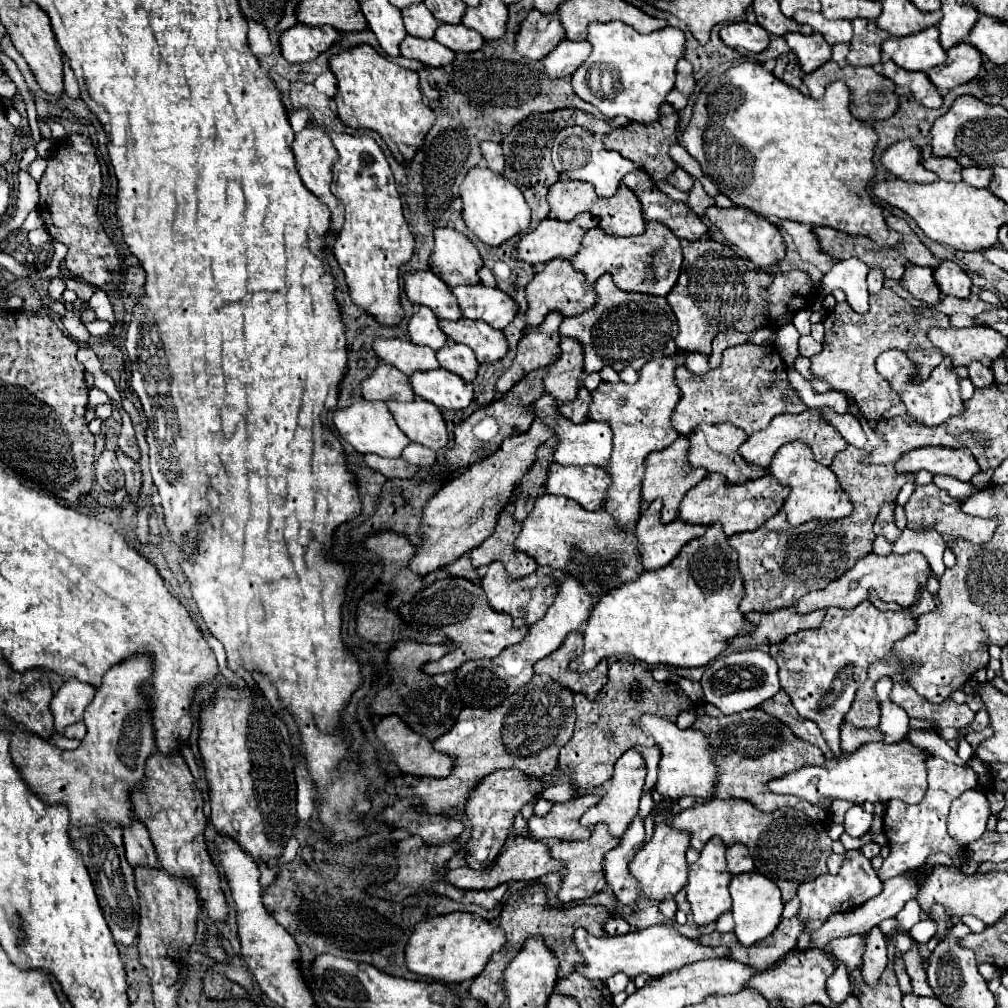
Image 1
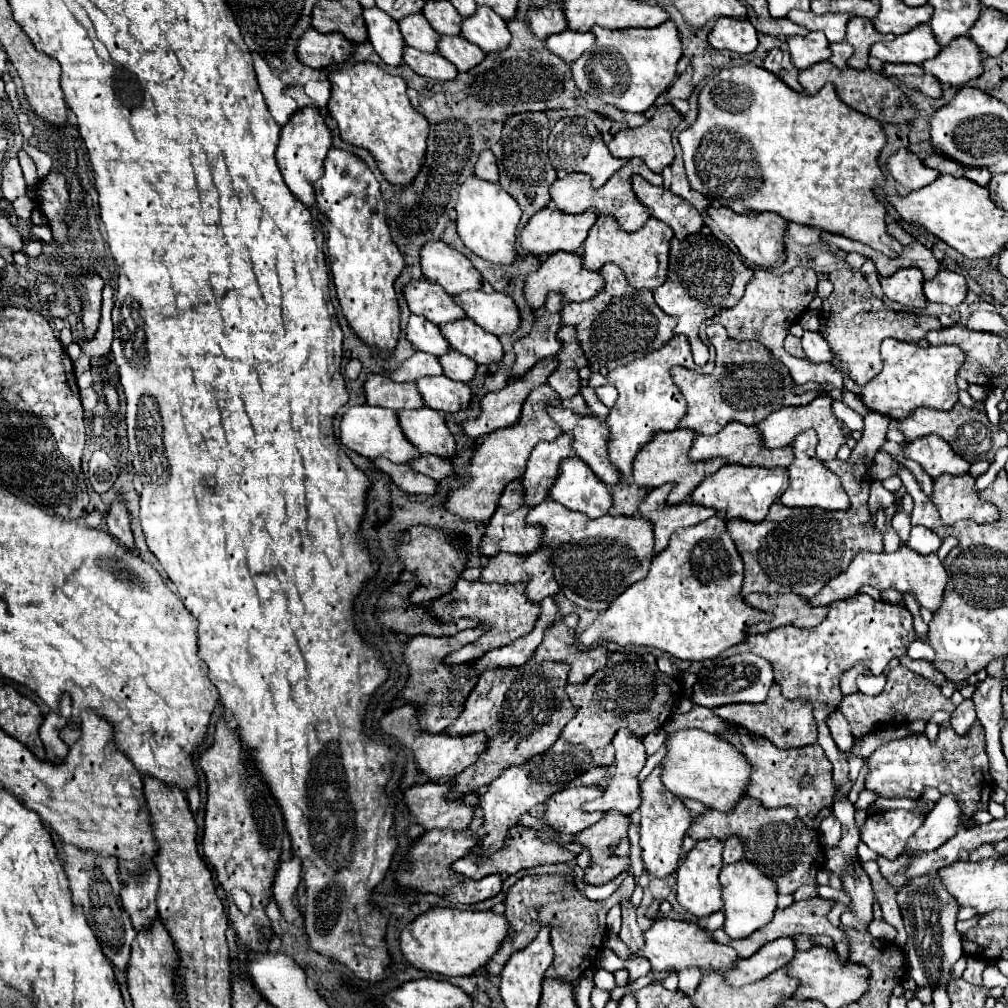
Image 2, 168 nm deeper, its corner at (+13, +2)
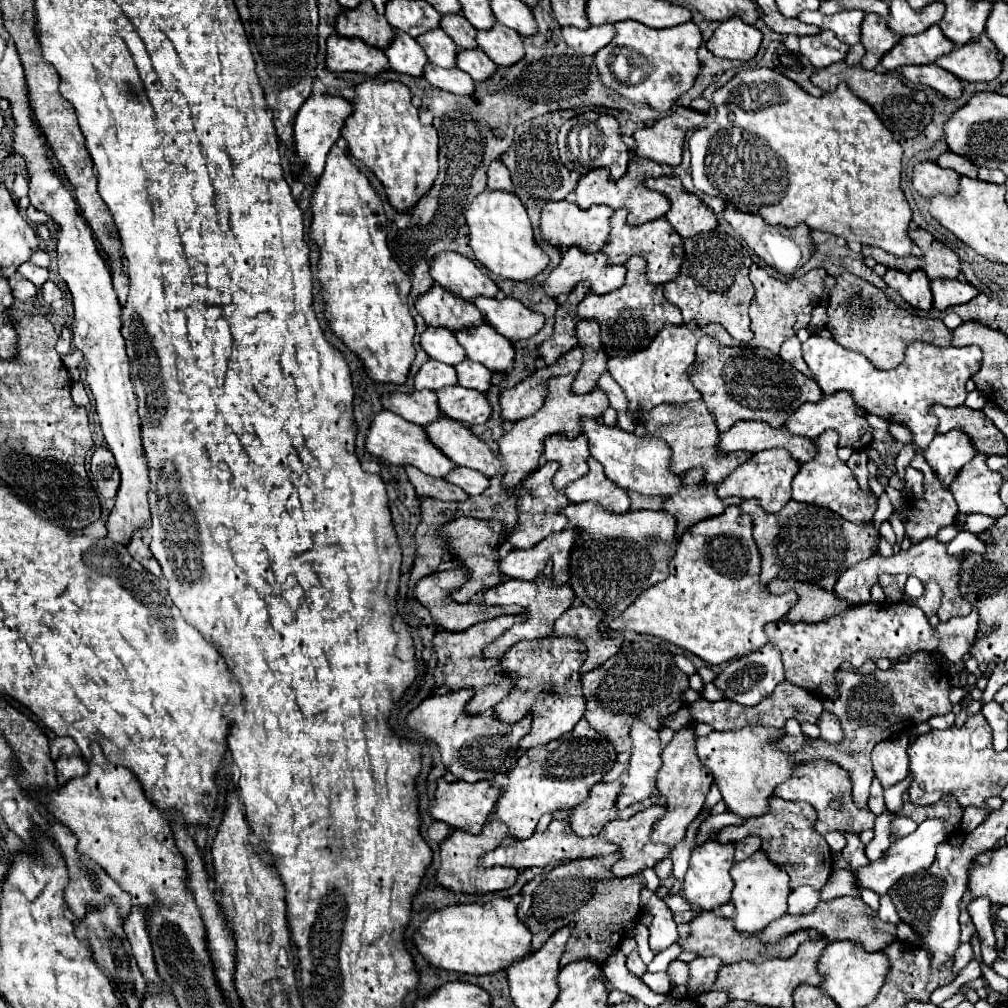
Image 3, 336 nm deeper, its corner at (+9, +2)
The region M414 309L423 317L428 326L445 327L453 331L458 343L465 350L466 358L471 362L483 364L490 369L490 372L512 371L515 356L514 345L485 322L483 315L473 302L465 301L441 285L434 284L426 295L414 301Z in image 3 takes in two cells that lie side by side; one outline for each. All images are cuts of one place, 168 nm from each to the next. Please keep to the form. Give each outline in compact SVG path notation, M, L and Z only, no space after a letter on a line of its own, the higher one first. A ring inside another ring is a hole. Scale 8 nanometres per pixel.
M438 284L414 301L414 309L428 326L445 327L453 332L479 327L485 322L473 302L457 297Z
M484 322L479 327L454 332L466 358L483 364L490 372L507 373L514 367L514 345Z

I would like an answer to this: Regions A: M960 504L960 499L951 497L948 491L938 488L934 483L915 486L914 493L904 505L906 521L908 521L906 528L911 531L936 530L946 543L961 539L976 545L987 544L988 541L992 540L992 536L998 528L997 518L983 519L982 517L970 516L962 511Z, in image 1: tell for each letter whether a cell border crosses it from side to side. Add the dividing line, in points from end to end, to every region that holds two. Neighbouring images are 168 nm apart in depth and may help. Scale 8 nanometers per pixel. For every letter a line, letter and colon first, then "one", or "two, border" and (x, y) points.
A: one

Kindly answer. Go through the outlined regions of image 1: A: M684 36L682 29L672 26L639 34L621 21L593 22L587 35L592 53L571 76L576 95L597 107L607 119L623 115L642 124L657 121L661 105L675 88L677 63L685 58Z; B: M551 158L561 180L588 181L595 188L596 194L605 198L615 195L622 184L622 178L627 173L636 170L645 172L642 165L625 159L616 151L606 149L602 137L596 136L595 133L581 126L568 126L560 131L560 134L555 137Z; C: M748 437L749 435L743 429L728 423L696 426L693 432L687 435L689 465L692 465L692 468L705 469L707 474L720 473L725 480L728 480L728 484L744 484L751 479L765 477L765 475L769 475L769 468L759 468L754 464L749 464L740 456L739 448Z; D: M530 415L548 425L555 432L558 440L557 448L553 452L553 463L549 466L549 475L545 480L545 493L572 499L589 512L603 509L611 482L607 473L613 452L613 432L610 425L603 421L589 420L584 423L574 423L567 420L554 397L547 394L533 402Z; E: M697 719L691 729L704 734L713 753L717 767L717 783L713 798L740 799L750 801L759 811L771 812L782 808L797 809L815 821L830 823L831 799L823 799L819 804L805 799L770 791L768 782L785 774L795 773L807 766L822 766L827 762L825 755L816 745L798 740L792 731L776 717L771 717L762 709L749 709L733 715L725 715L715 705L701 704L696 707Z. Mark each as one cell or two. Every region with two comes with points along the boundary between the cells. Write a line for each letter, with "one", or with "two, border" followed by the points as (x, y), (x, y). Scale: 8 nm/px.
A: one
B: one
C: one
D: two, border (553, 462), (566, 465), (591, 464), (606, 470)
E: one

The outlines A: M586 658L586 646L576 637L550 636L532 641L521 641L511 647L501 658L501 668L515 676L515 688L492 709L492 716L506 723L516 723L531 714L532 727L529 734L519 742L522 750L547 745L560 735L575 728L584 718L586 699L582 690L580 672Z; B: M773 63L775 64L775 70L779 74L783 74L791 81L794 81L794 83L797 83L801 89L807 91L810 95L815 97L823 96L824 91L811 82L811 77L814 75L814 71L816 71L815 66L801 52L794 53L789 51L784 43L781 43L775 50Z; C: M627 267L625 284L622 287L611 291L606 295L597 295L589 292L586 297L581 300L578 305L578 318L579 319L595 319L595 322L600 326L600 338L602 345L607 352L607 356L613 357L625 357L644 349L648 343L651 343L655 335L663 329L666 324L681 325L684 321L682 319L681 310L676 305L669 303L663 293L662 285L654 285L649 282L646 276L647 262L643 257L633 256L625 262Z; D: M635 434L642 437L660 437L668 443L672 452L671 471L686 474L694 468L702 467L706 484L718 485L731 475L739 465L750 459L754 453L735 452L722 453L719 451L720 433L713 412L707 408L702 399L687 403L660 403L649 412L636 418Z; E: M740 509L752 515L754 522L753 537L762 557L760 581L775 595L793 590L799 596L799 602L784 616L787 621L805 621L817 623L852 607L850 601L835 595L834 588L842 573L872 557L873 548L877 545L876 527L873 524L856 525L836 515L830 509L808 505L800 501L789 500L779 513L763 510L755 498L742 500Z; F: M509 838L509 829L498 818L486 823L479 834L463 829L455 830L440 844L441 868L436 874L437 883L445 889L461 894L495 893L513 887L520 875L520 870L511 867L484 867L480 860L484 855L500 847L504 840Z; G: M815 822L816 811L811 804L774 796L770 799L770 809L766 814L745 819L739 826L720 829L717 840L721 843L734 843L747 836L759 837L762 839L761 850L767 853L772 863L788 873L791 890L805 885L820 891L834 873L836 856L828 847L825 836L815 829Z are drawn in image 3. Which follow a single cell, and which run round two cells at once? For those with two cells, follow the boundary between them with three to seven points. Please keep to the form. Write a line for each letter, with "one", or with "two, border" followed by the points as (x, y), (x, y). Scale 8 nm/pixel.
A: one
B: one
C: one
D: one
E: two, border (766, 585), (774, 578), (791, 579), (813, 582), (833, 592)
F: one
G: one

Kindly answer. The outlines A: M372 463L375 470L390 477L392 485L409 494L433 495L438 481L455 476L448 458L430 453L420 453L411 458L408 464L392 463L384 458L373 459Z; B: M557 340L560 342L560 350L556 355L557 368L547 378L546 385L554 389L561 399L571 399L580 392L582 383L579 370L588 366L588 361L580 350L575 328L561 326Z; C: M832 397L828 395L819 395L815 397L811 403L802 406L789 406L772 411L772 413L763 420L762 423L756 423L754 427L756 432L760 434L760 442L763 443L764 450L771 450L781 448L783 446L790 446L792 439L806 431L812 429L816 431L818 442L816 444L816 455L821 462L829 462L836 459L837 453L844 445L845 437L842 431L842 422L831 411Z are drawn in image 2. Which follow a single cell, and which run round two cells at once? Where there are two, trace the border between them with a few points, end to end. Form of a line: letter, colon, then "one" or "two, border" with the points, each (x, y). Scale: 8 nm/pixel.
A: two, border (408, 463), (414, 470), (430, 476), (436, 482)
B: one
C: one

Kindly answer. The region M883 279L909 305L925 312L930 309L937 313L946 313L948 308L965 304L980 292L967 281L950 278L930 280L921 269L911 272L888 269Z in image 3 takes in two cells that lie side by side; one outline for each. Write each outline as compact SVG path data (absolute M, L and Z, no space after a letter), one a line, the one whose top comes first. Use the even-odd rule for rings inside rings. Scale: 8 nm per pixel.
M888 269L883 277L888 287L895 289L902 296L904 301L915 309L925 312L932 310L932 280L928 279L927 274L921 269L911 272Z
M958 279L932 280L931 290L933 296L932 310L937 313L946 313L948 308L965 304L979 295L977 288L967 281Z

